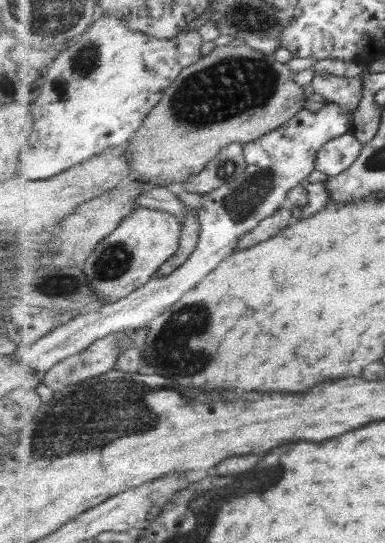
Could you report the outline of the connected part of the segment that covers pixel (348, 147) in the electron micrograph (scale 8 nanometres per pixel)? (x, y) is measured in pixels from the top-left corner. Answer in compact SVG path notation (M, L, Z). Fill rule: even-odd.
M352 132L332 139L318 151L316 170L327 177L336 177L347 171L360 159L365 145L360 143Z

